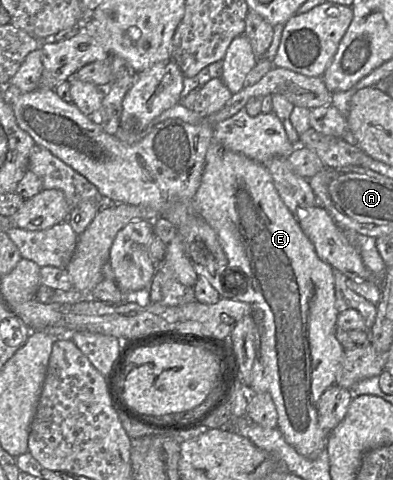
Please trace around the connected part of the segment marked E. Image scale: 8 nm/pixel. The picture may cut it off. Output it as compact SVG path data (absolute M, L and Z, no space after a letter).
M212 141L207 149L201 185L190 201L190 204L193 211L202 217L217 233L219 242L228 259L228 269L243 273L247 280L246 286L244 286L242 290L232 289L230 291L235 294L233 295L233 300L246 302L252 306L251 316L254 321L255 359L252 368L252 381L249 393L270 393L278 414L277 428L281 431L286 442L294 447L300 455L308 459L315 459L327 448L327 438L329 435L329 433L322 430L318 424L317 404L322 394L328 388L335 385L345 351L336 339L339 312L335 306L334 269L330 264L322 261L318 257L313 243L301 229L298 219L289 210L278 194L267 166L243 154L228 150L219 143Z

